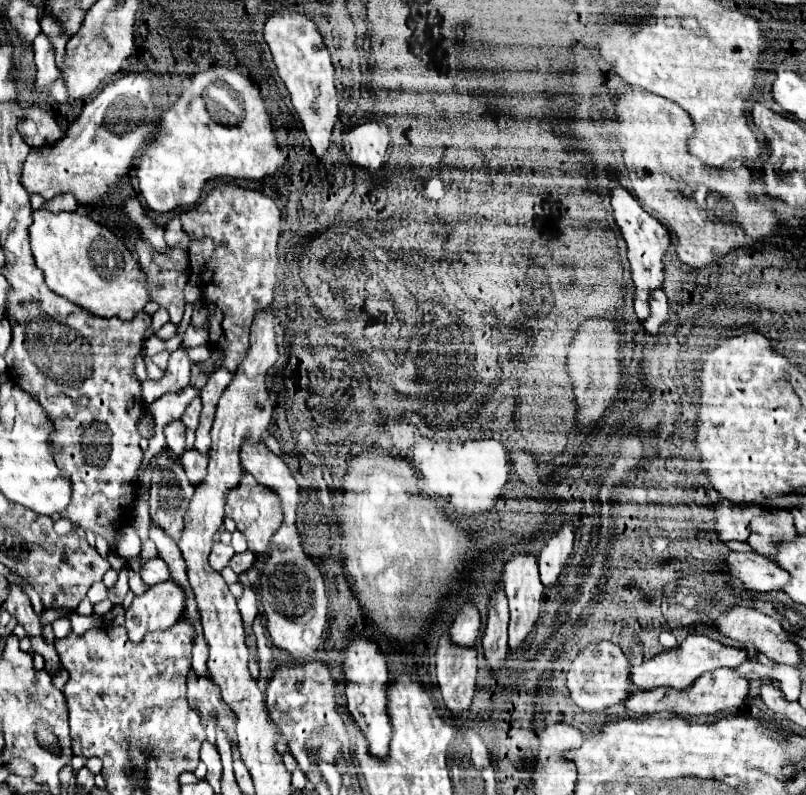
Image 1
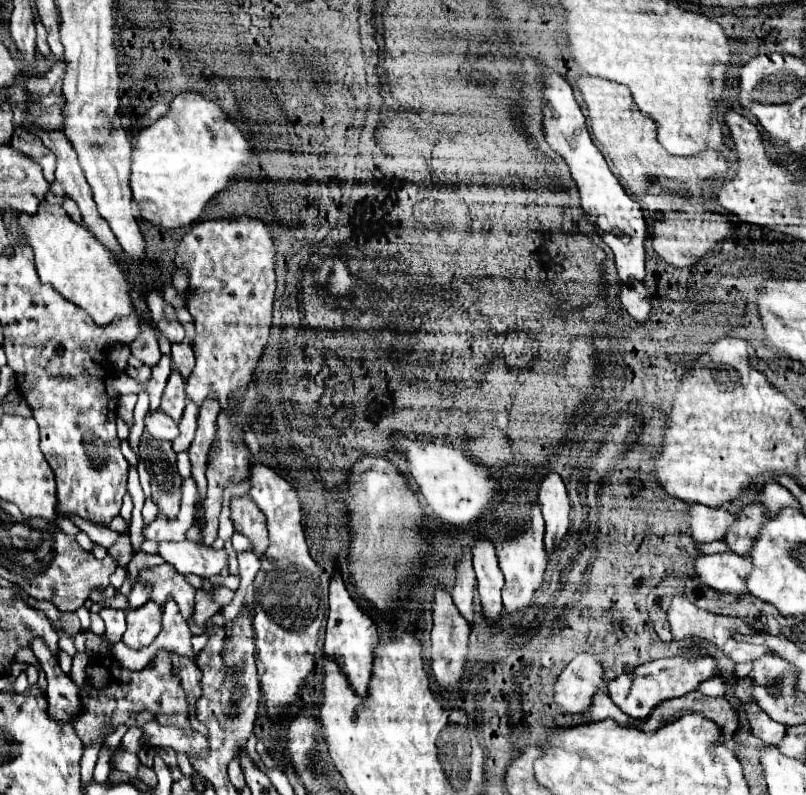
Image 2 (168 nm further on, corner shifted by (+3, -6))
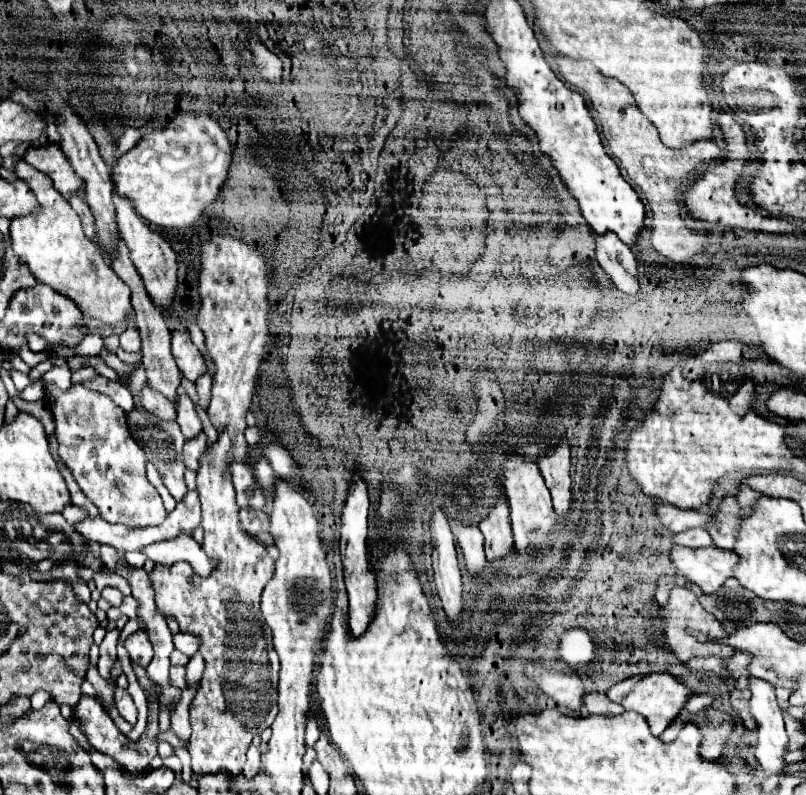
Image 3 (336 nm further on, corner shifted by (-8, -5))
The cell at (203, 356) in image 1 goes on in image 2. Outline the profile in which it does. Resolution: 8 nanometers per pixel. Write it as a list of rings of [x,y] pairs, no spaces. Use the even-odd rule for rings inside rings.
[[[190,344],[174,346],[172,348],[172,358],[174,358],[174,364],[180,370],[180,374],[184,378],[188,378],[192,374],[192,368],[194,368],[194,350],[192,350],[192,346]]]

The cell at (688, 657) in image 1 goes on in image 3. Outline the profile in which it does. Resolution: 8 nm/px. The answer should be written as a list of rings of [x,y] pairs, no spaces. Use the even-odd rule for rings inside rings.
[[[651,673],[651,675],[635,675],[635,677],[627,677],[623,681],[619,681],[617,685],[613,685],[607,691],[607,697],[619,705],[623,705],[629,711],[637,711],[639,715],[643,715],[651,727],[651,733],[655,737],[659,737],[667,725],[679,715],[679,711],[685,707],[689,695],[693,691],[689,687],[685,687],[677,677],[669,675],[669,673]]]

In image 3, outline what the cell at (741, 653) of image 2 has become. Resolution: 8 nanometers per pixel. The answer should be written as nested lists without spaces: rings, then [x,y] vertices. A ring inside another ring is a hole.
[[[677,587],[677,589],[671,591],[669,605],[659,611],[659,629],[663,629],[669,647],[673,649],[673,653],[675,653],[675,655],[679,657],[679,661],[683,661],[683,663],[689,661],[689,659],[700,657],[728,659],[739,652],[733,647],[717,642],[719,641],[719,637],[727,637],[727,631],[725,631],[723,623],[717,621],[713,615],[705,613],[705,609],[703,609],[703,607],[699,605],[699,601],[697,601],[697,595],[695,595],[693,591],[689,591],[689,589],[685,589],[685,587]],[[689,629],[703,633],[709,641],[699,642],[696,637],[689,633]]]

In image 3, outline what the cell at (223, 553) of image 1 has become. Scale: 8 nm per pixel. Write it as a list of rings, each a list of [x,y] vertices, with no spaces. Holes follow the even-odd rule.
[[[181,533],[175,539],[151,543],[147,549],[143,549],[143,553],[155,563],[163,565],[187,561],[193,571],[199,573],[199,577],[209,577],[215,571],[215,565],[219,565],[219,561],[215,561],[215,557],[207,557],[203,547],[187,533]]]

